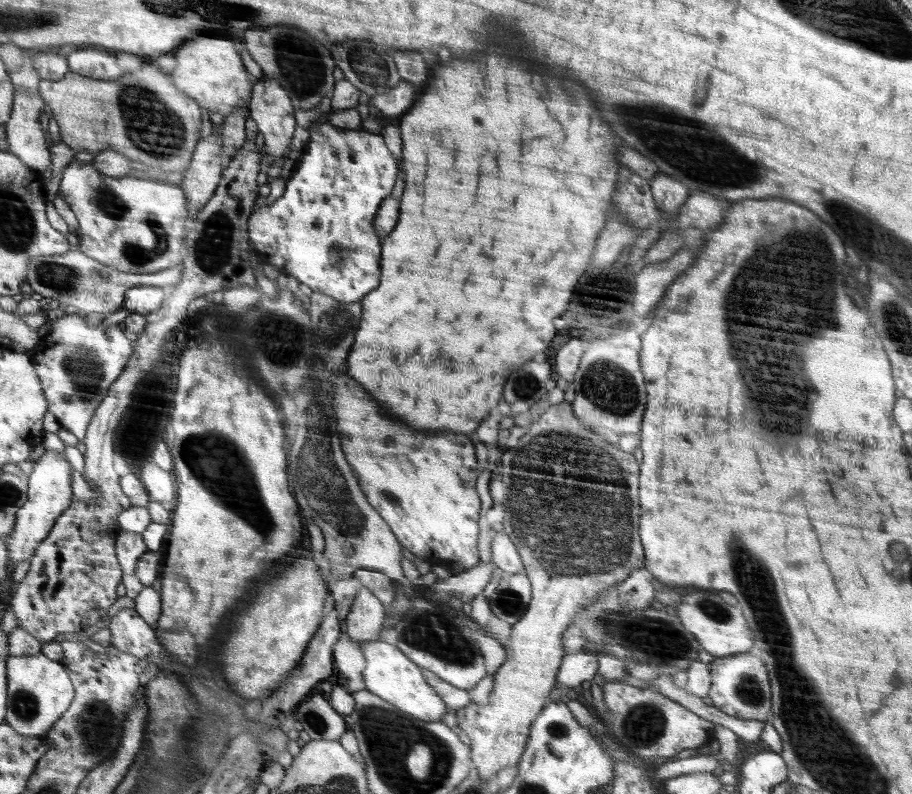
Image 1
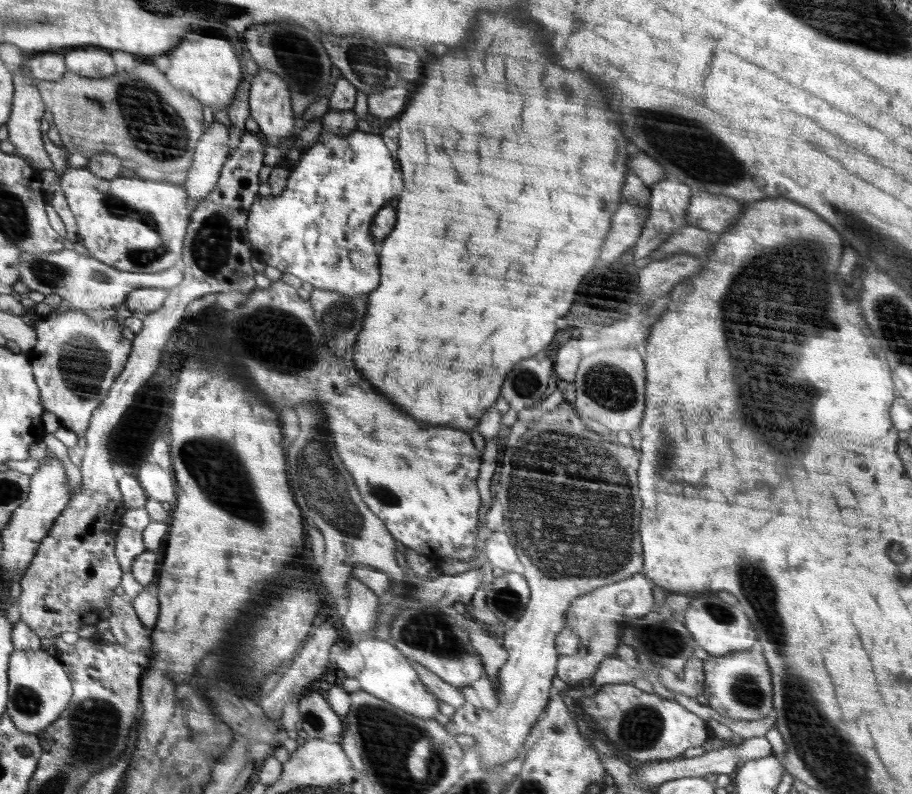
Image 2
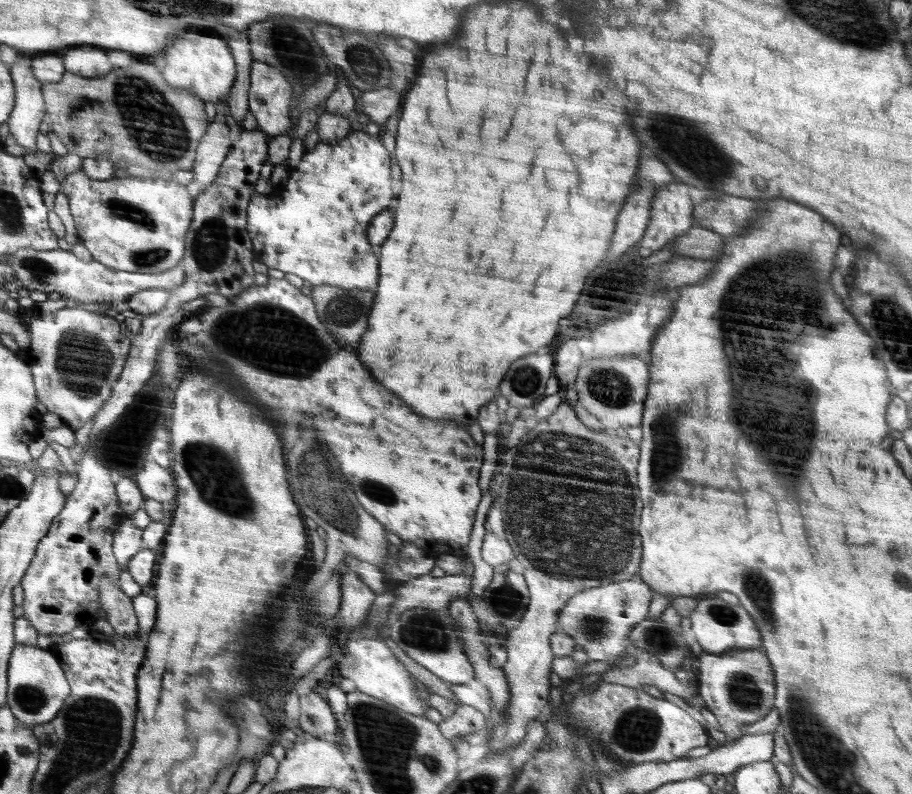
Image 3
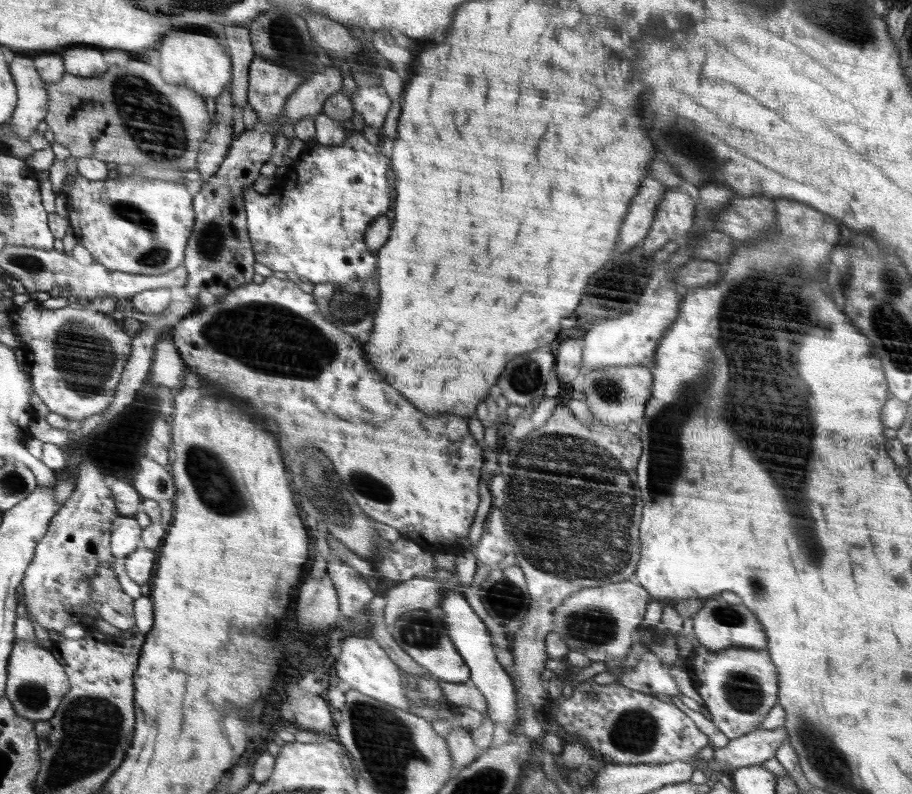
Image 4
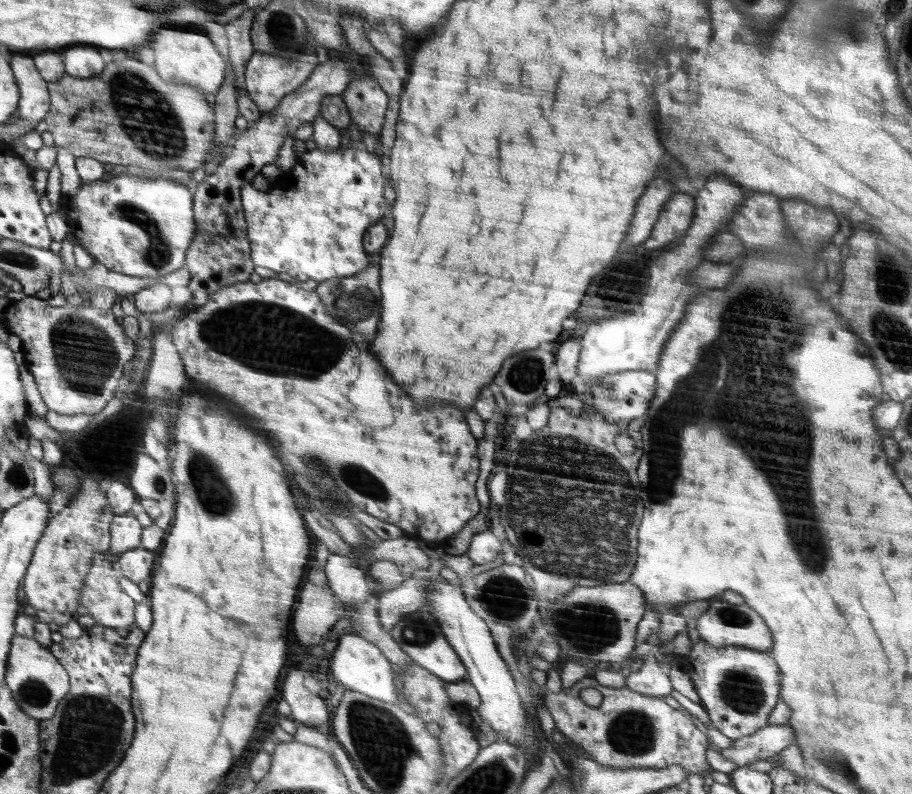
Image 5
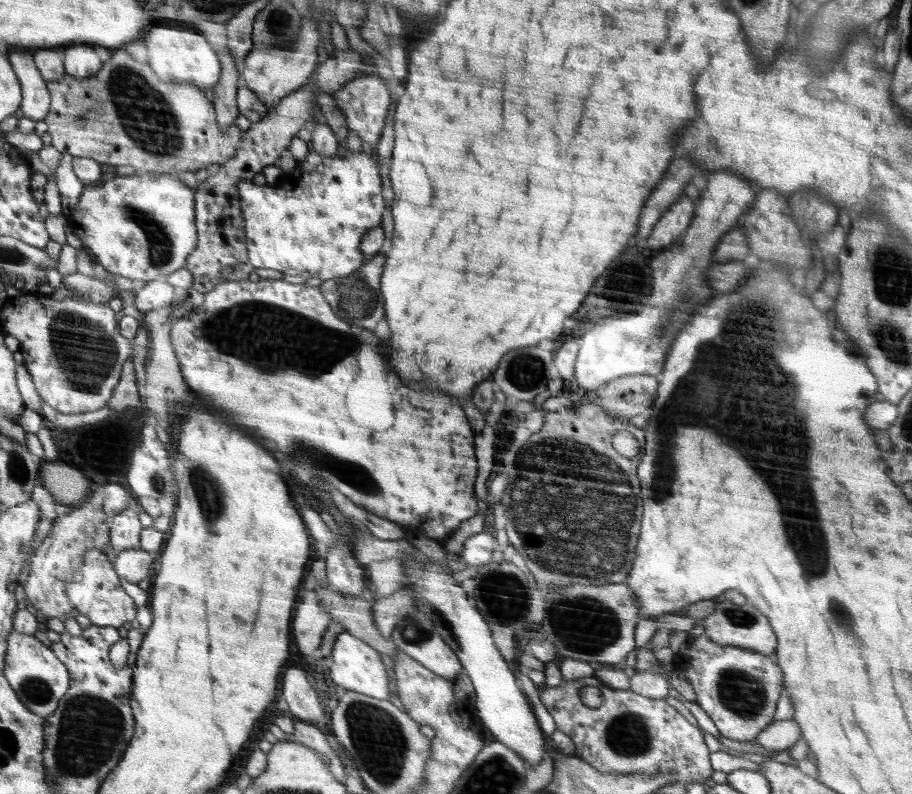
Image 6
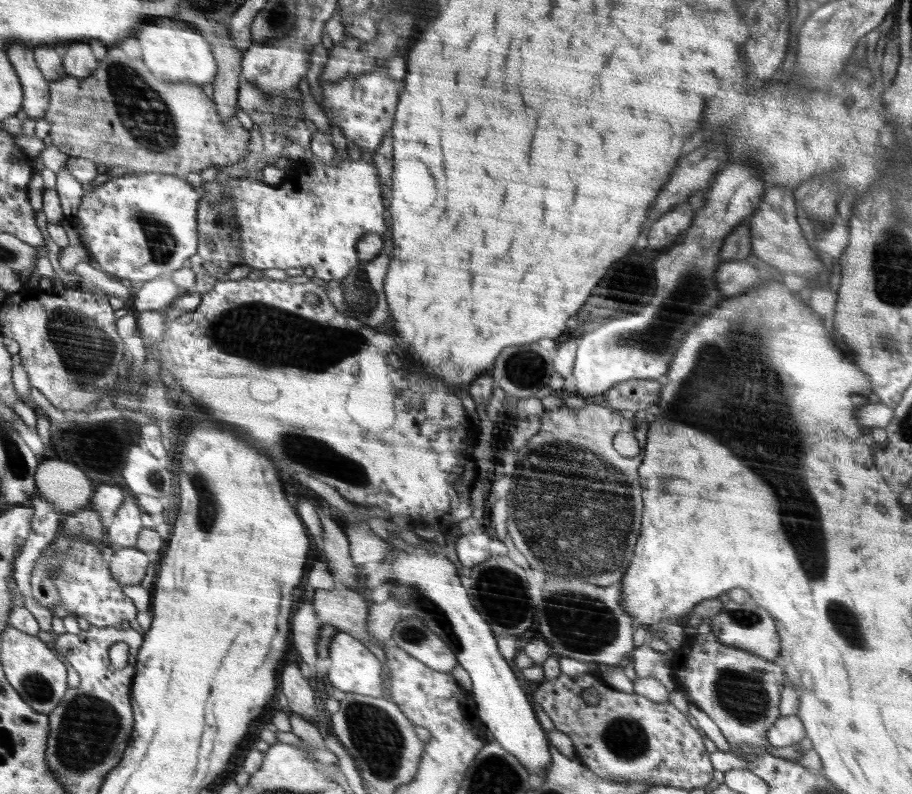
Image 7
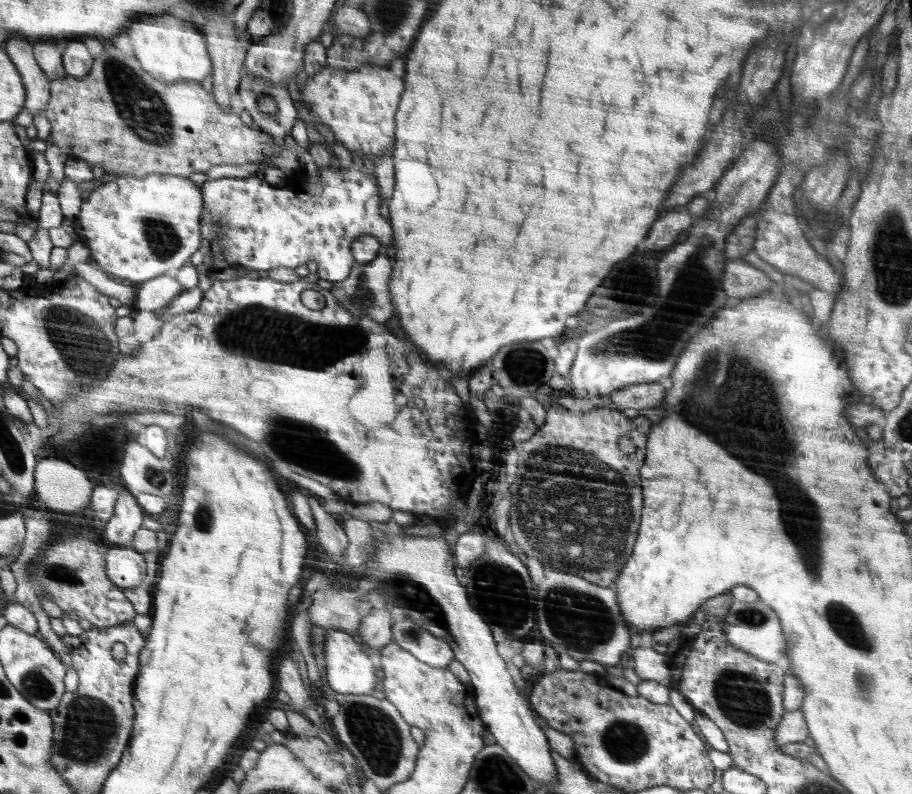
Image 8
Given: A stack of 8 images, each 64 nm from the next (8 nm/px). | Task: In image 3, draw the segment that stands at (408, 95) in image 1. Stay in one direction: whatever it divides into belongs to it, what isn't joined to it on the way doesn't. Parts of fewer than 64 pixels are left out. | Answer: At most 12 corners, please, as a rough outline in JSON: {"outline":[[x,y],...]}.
{"outline":[[401,91],[357,93],[362,113],[382,127],[401,111]]}

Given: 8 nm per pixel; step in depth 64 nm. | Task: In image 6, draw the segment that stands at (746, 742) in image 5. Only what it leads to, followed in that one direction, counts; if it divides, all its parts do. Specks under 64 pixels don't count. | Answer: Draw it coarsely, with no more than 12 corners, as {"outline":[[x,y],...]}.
{"outline":[[792,718],[773,721],[750,743],[769,751],[790,749],[801,739]]}

